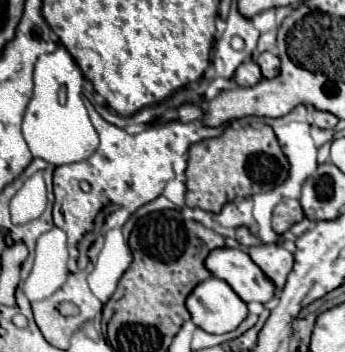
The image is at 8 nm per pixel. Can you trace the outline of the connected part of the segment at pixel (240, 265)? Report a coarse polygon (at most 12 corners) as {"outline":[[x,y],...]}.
{"outline":[[237,247],[213,249],[205,267],[247,303],[275,285]]}

